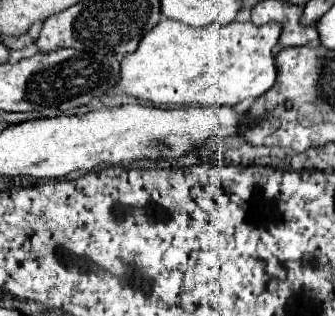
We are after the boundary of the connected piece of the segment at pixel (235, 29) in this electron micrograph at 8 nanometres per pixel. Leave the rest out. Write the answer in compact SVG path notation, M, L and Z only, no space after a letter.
M161 19L139 43L137 51L127 55L121 61L121 81L119 91L133 95L137 99L145 99L163 107L181 107L181 105L207 105L207 107L225 107L237 105L243 99L257 99L265 91L269 91L275 83L275 53L273 49L279 43L281 35L279 23L255 25L251 21L245 23L229 23L229 25L207 25L201 29L187 27L173 19Z

